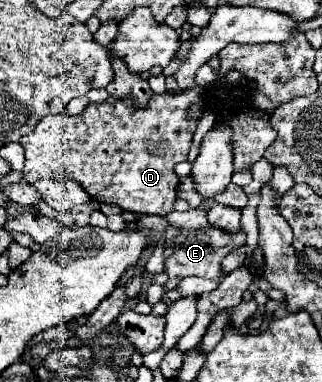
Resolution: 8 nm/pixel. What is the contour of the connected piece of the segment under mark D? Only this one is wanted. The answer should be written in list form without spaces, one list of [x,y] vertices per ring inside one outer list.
[[[201,89],[153,95],[153,103],[149,103],[145,111],[137,111],[137,107],[129,107],[129,103],[107,99],[105,103],[91,103],[81,115],[45,117],[29,135],[23,135],[19,139],[25,149],[25,167],[21,171],[23,181],[29,185],[39,179],[77,181],[91,195],[91,199],[99,203],[113,203],[131,213],[165,217],[173,211],[179,189],[179,177],[175,175],[173,167],[179,161],[187,161],[193,131],[197,127],[197,121],[187,119],[187,111],[191,103],[203,105],[201,95]]]

